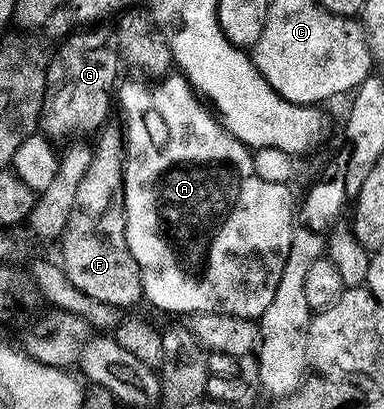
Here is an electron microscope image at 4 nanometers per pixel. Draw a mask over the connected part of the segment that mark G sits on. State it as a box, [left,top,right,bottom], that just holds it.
[40,24,120,138]

